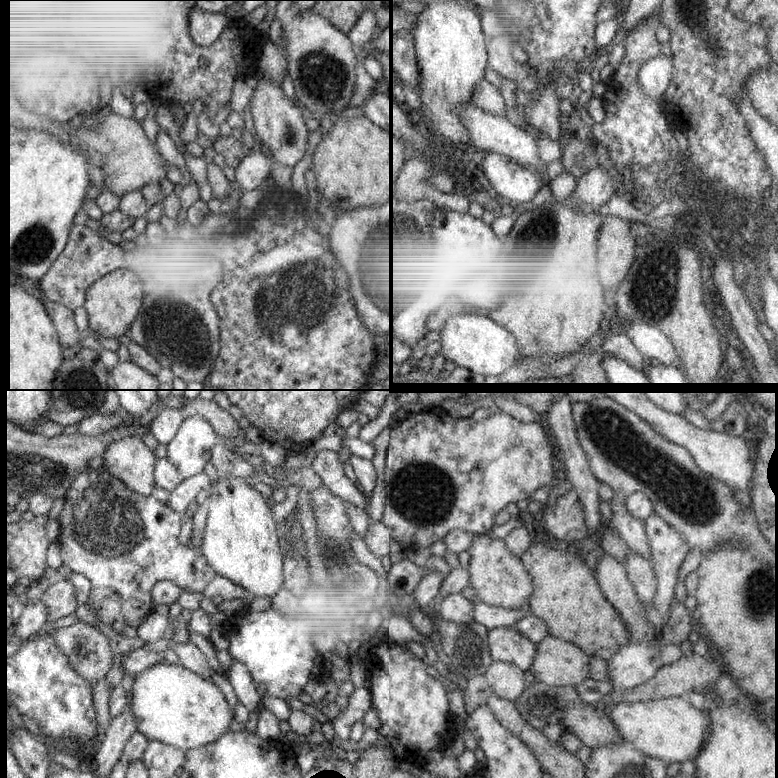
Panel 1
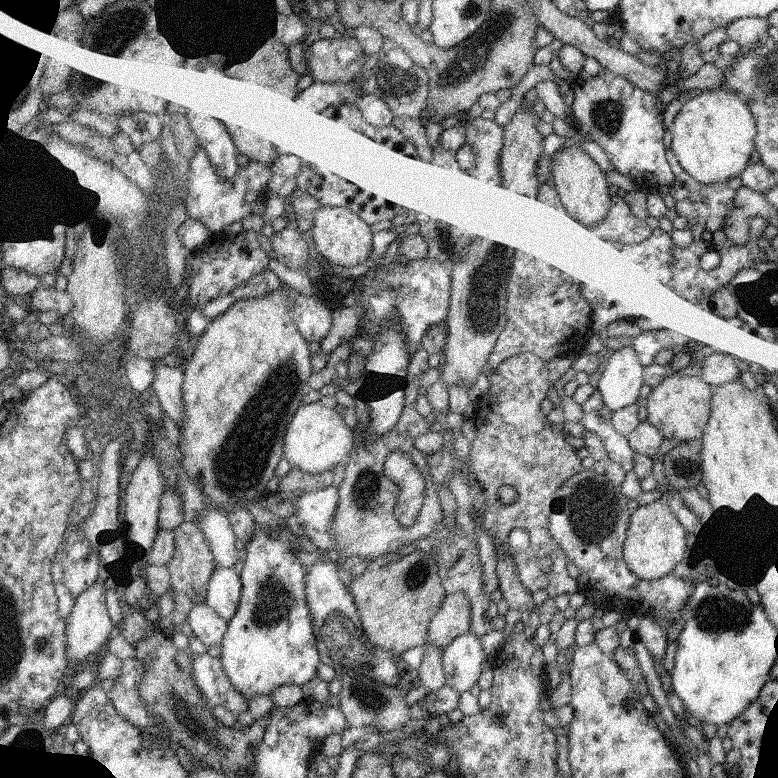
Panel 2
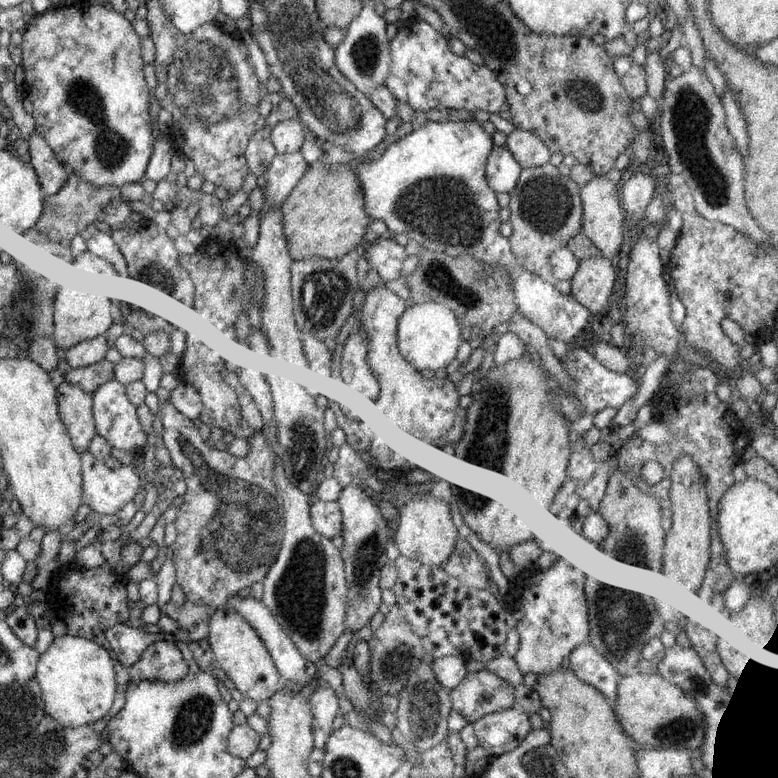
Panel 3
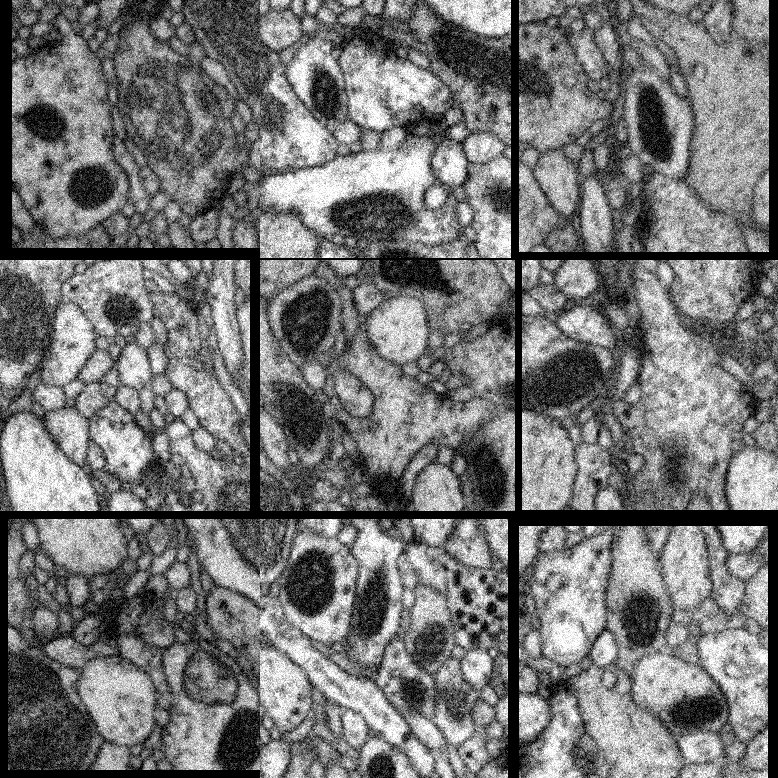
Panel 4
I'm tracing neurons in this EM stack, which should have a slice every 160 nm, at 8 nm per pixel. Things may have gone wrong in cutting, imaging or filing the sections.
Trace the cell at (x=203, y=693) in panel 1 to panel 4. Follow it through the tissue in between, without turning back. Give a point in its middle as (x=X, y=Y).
(x=120, y=698)

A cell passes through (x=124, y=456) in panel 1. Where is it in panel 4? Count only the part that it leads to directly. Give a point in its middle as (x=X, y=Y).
(x=69, y=428)

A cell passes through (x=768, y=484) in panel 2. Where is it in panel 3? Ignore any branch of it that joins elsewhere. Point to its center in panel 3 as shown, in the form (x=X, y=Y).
(x=17, y=400)

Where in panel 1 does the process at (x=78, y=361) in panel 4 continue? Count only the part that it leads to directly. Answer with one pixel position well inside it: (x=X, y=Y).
(x=112, y=303)

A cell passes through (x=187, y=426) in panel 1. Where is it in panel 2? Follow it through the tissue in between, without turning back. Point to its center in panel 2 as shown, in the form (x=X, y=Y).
(x=620, y=383)

